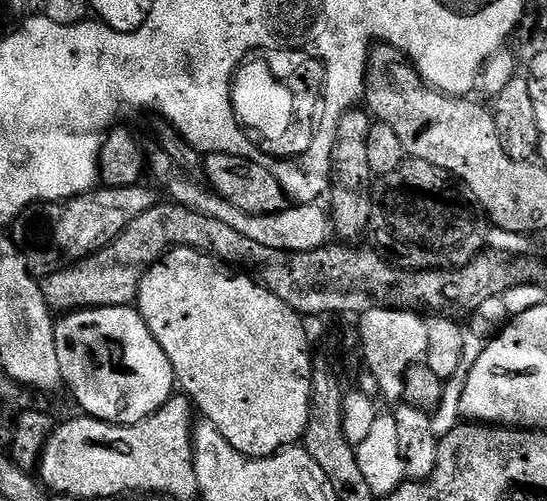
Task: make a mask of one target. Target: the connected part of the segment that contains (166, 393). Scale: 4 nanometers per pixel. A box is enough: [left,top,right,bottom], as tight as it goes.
[55,305,175,425]

